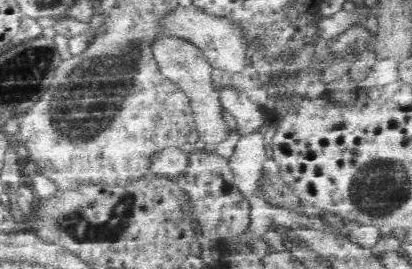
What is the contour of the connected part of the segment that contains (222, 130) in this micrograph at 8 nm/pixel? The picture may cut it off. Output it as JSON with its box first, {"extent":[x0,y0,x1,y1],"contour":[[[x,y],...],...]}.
{"extent":[153,35,230,146],"contour":[[[159,35],[159,39],[153,43],[153,55],[158,61],[161,74],[187,92],[195,122],[194,130],[197,131],[199,139],[216,146],[224,141],[230,130],[222,118],[223,107],[220,102],[220,94],[212,88],[211,71],[213,68],[203,50],[191,40],[177,36]]]}

